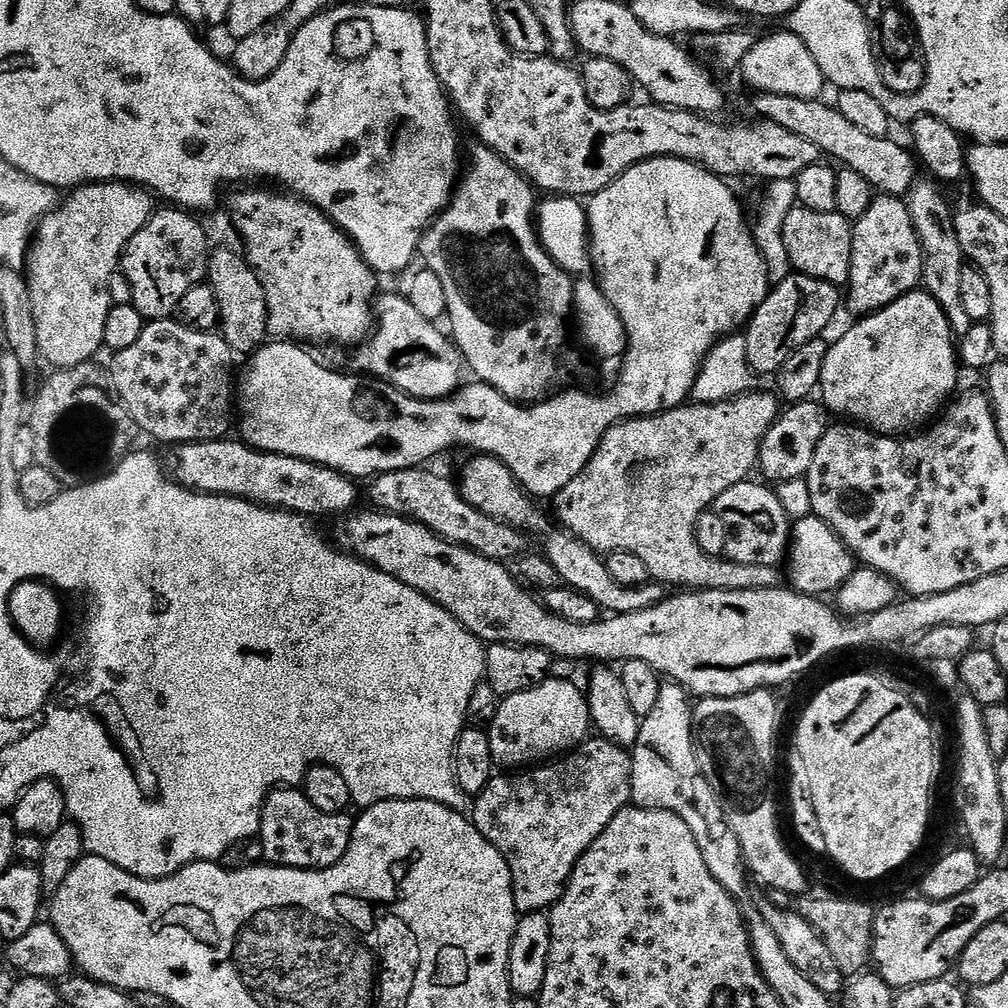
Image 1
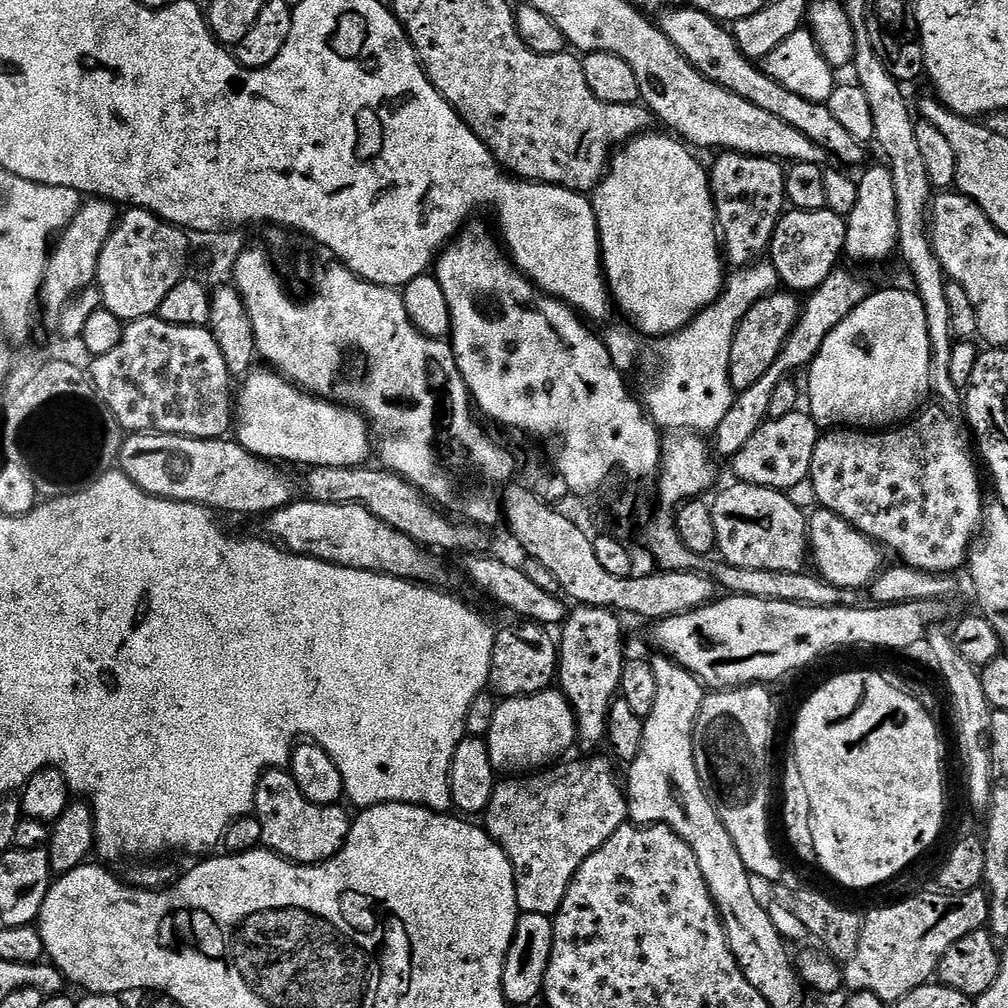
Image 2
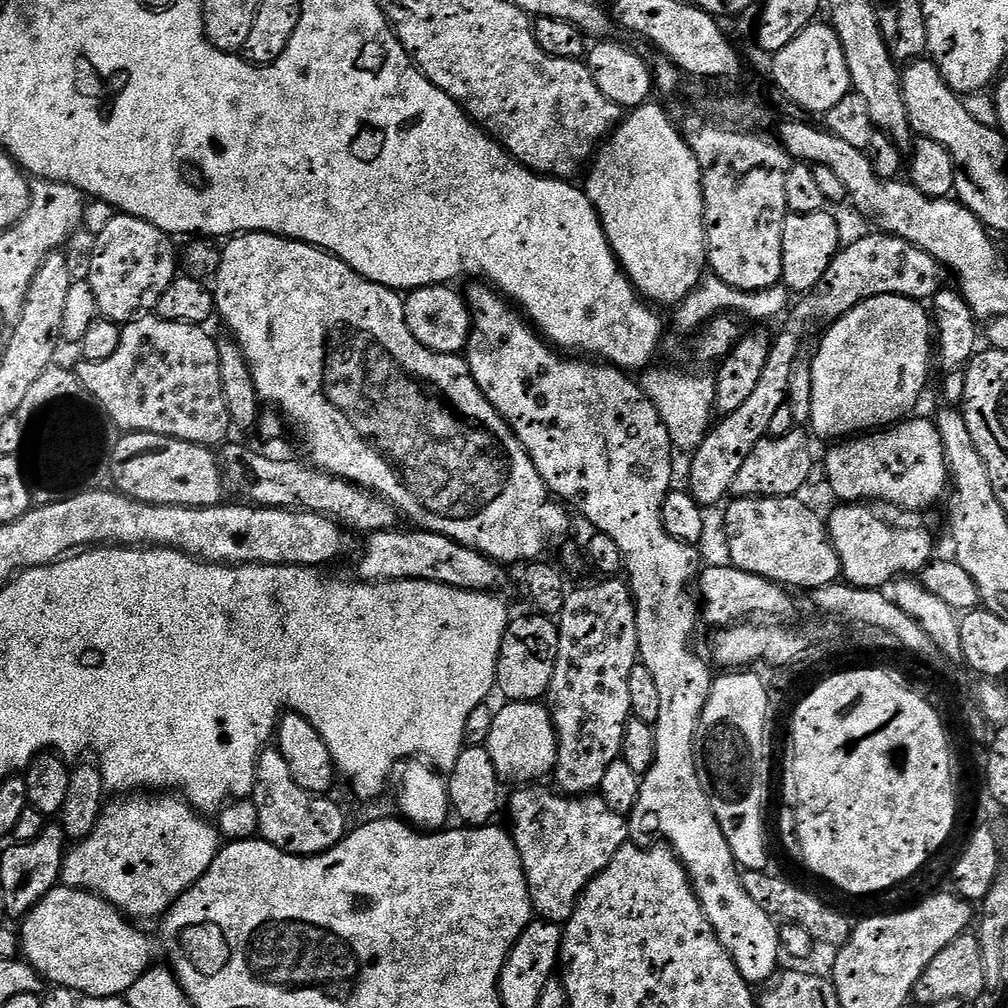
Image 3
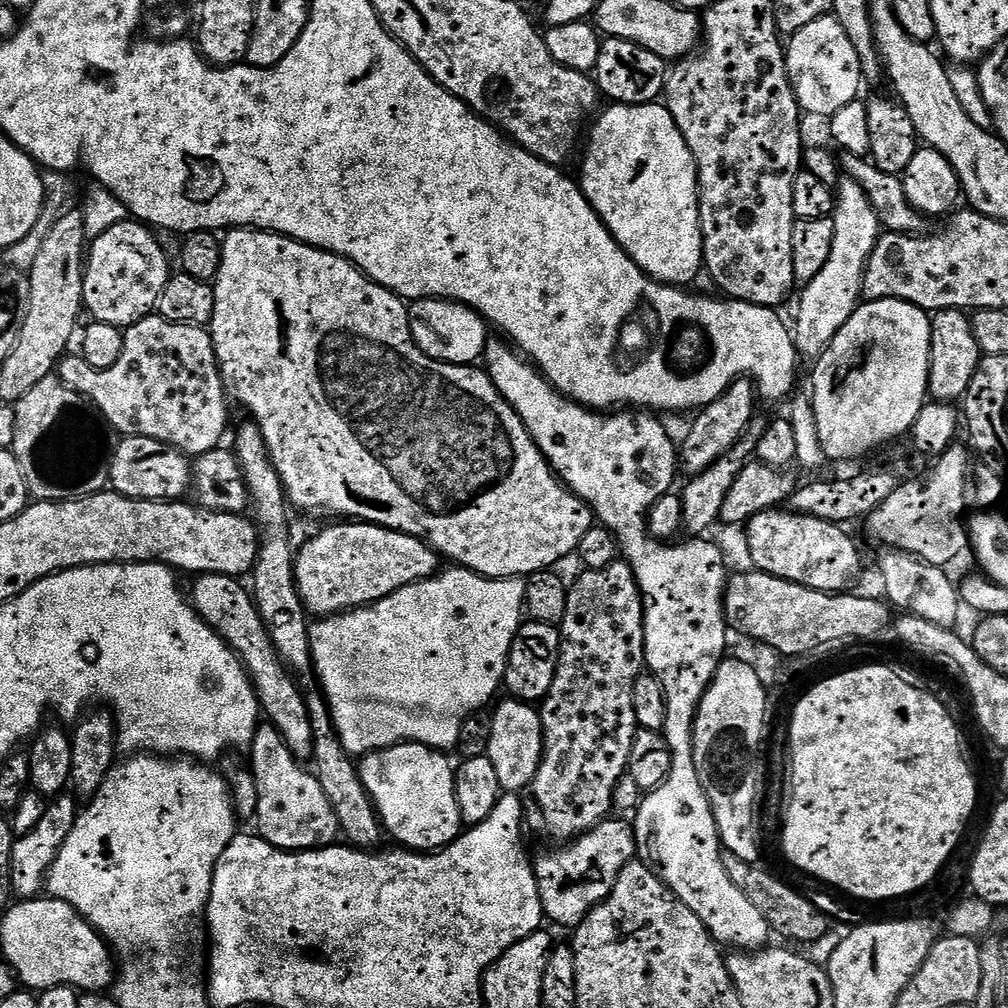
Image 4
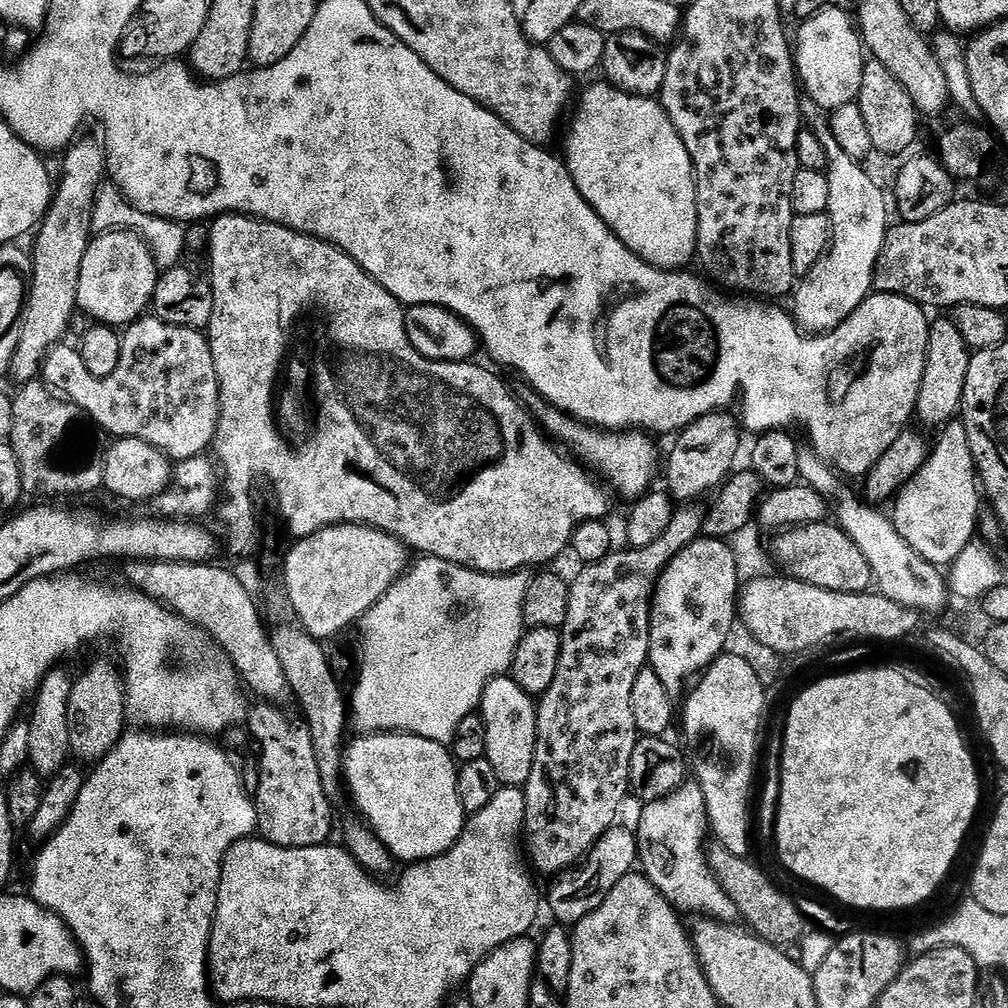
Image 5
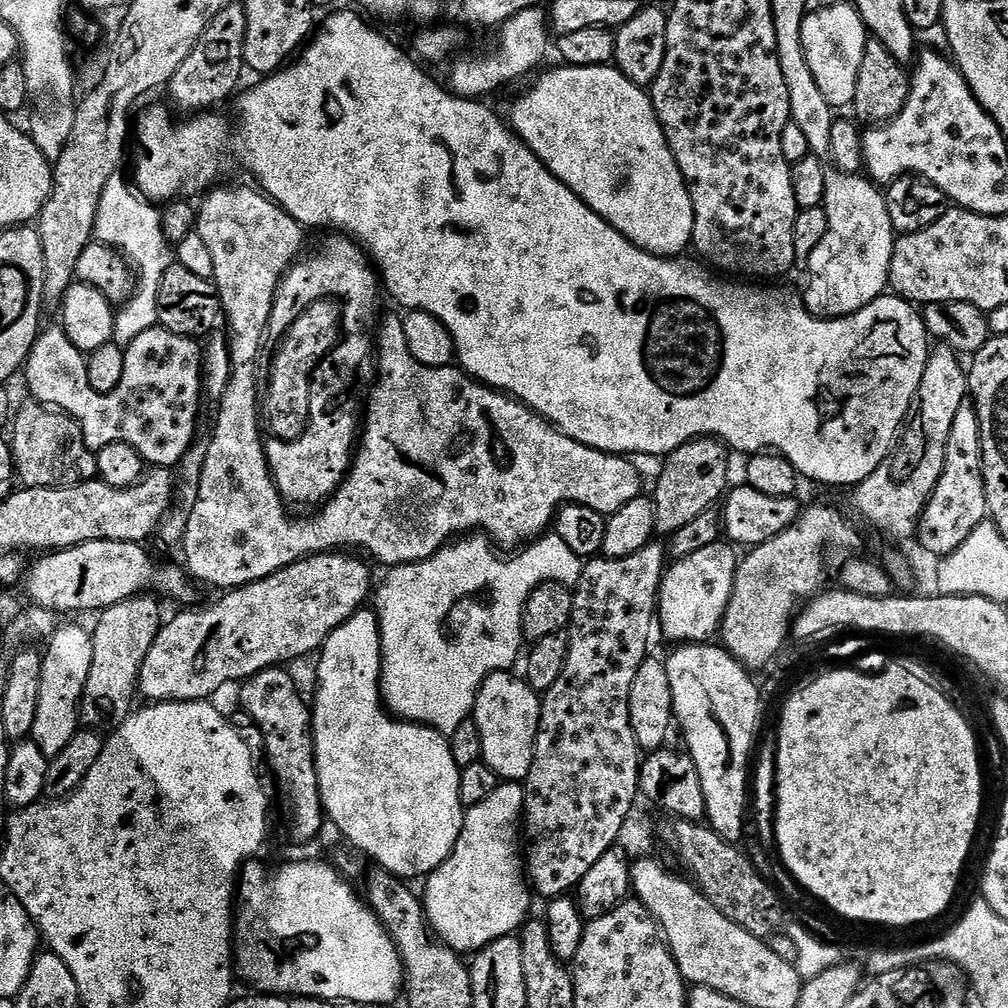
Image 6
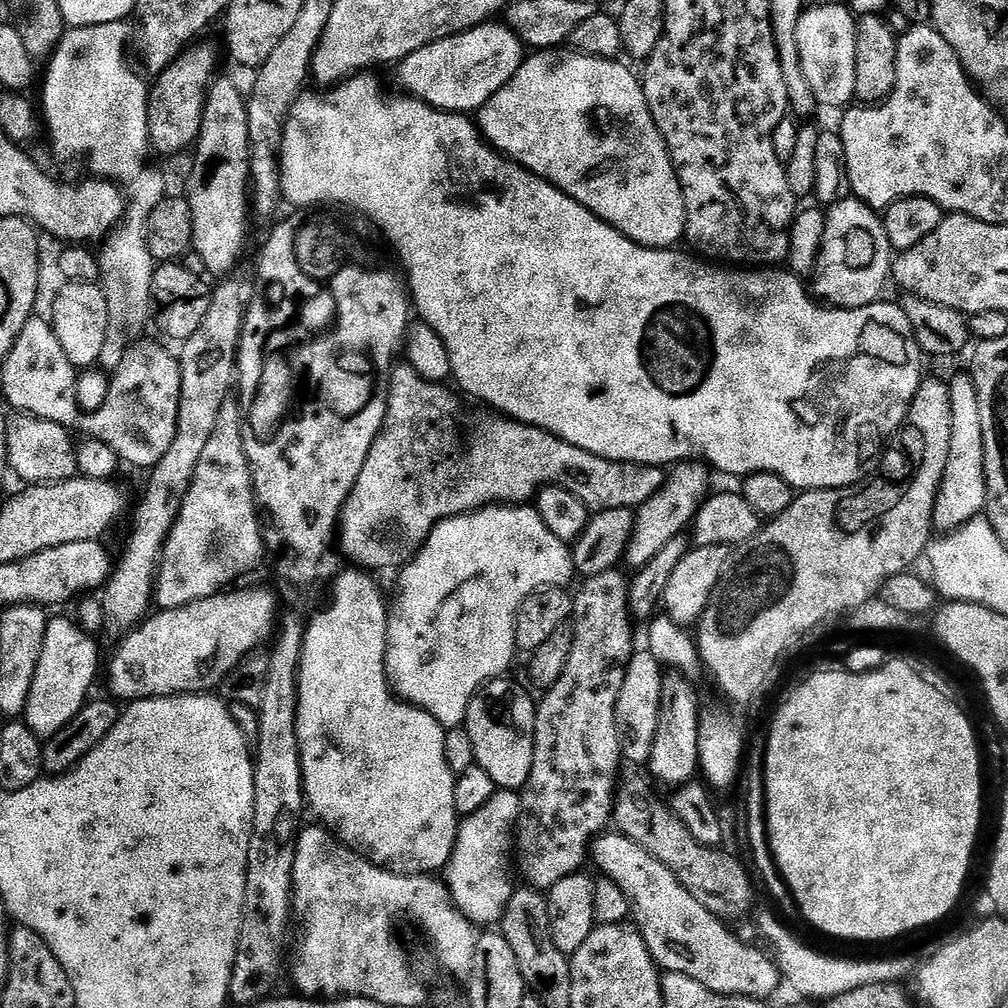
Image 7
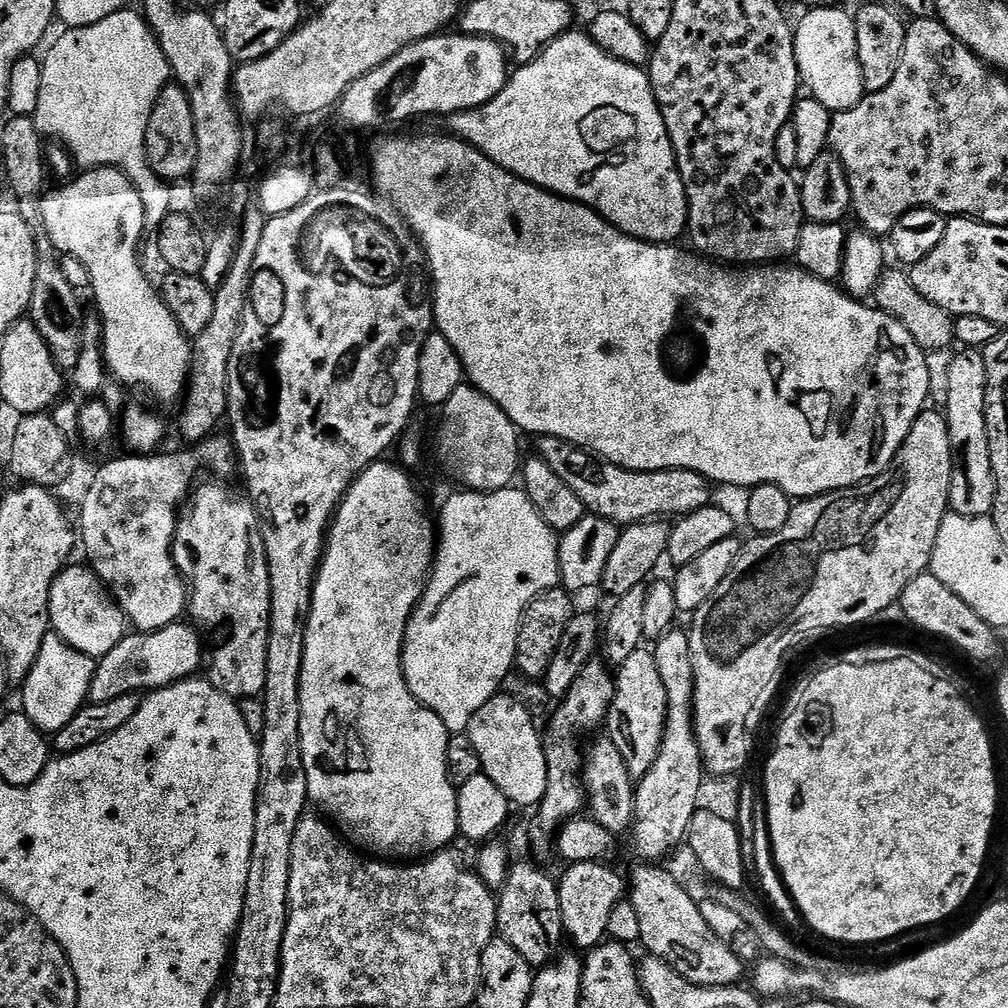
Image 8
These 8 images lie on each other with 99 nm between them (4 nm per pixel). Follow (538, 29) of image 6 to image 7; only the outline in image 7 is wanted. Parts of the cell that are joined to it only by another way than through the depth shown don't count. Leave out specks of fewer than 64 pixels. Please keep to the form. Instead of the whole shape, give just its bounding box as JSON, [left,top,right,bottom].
[400,22,526,114]

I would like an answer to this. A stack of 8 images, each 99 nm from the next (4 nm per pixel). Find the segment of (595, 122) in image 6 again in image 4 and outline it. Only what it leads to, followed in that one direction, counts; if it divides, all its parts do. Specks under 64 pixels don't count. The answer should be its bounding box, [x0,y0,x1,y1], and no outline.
[578,102,704,286]

